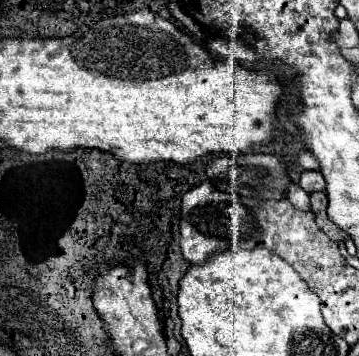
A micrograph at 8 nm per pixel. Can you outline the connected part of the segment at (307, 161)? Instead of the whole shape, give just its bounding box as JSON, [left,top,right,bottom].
[297,152,319,170]

